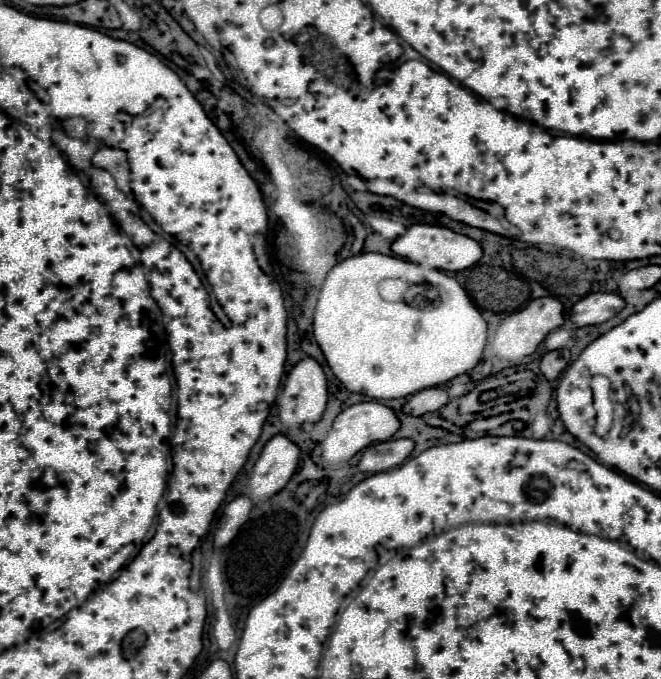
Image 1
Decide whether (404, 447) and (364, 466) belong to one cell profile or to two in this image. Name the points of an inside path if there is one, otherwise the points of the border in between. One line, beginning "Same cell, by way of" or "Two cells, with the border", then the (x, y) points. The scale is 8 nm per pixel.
Same cell, by way of (386, 458)

